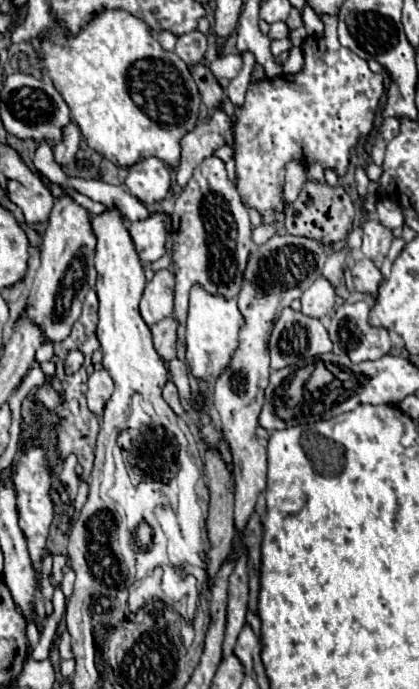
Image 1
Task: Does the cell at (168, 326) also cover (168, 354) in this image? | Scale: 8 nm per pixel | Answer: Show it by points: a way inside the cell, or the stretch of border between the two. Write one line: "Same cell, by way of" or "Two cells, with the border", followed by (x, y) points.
Same cell, by way of (166, 340)

